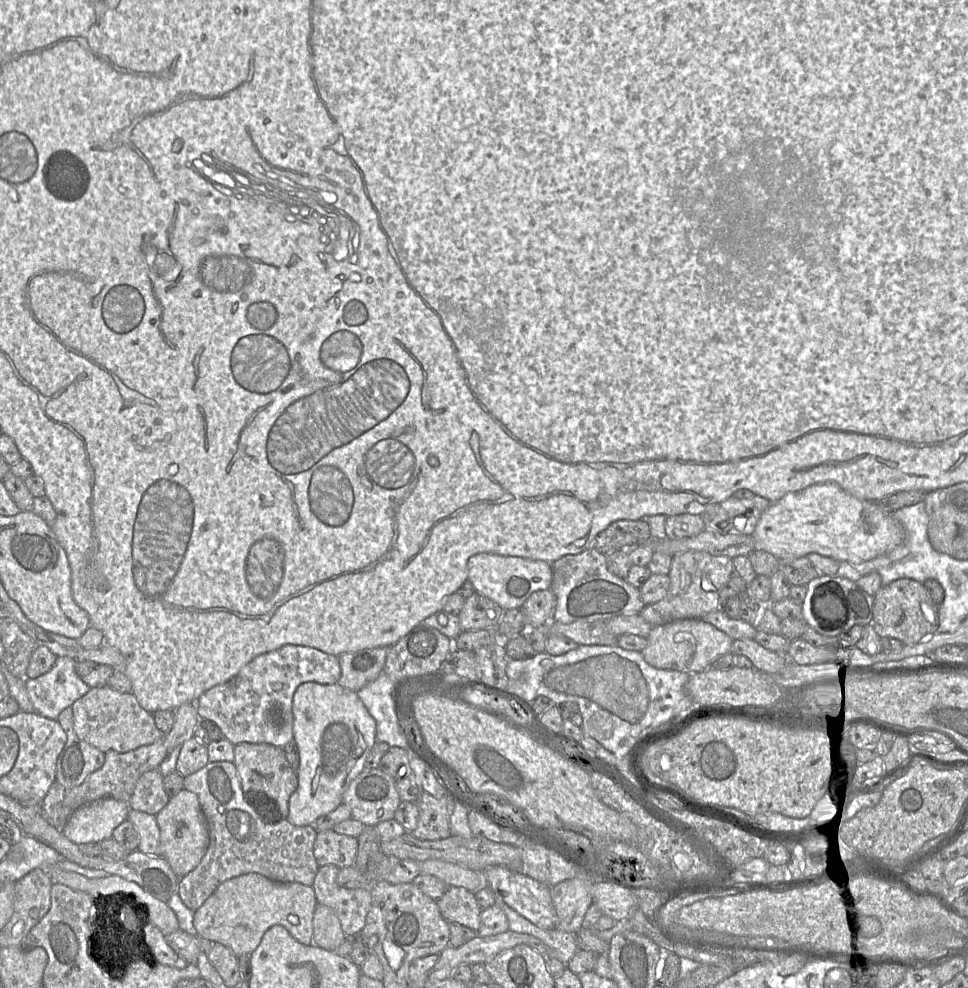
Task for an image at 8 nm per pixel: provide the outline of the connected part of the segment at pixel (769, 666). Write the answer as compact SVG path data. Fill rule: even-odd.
M754 639L734 640L730 652L746 656L756 669L767 674L779 672L788 663L788 657L785 654L768 650Z

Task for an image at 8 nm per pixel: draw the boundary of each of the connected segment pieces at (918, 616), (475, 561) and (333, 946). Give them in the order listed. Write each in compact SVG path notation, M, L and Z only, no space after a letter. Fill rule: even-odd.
M909 578L897 579L881 586L873 598L871 625L879 637L913 645L937 632L939 606L932 602L921 582Z
M478 553L469 558L468 570L468 579L476 592L493 600L504 610L520 609L532 593L550 589L553 580L550 563L517 556Z
M318 903L313 918L313 944L328 951L336 951L346 938L335 912Z

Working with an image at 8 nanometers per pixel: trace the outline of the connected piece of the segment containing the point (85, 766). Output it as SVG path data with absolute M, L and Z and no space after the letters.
M72 706L65 708L58 716L57 721L67 735L67 741L57 759L56 782L67 788L81 785L85 779L100 769L105 762L105 753L78 738L73 728Z

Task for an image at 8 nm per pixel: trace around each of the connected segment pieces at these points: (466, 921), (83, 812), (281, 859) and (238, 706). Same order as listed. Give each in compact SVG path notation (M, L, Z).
M448 886L437 904L442 916L449 923L459 923L478 932L482 908L477 902L475 892L463 887Z
M104 798L78 808L63 829L64 836L76 845L100 843L112 837L113 831L129 813L128 802Z
M219 761L219 762L209 762L205 767L198 770L197 772L184 777L184 788L195 793L198 796L203 814L206 818L208 824L209 831L209 846L205 855L203 856L201 862L198 866L186 874L185 876L179 879L178 883L178 894L183 901L183 903L192 911L196 911L199 909L202 904L213 894L213 892L217 889L217 887L223 882L248 873L257 873L267 877L270 880L281 882L281 883L292 883L298 882L307 886L312 886L314 884L314 879L318 872L319 866L316 862L313 853L313 845L317 836L317 830L314 825L306 825L306 826L295 826L291 824L287 819L281 819L280 821L271 821L266 819L265 817L261 817L253 808L258 808L255 804L252 804L248 797L244 796L244 791L242 790L241 783L239 780L239 776L236 770L236 767L233 762Z
M288 644L279 649L261 654L245 665L239 673L226 683L216 685L205 691L195 702L200 720L215 722L224 738L234 745L246 742L251 744L270 744L283 748L294 740L292 702L296 689L303 683L336 684L341 676L337 656L313 647Z

